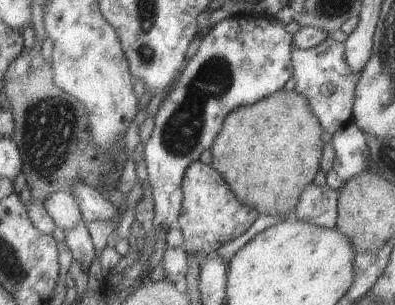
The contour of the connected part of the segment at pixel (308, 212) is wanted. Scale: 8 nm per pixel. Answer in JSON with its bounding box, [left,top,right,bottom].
[292,184,338,228]

